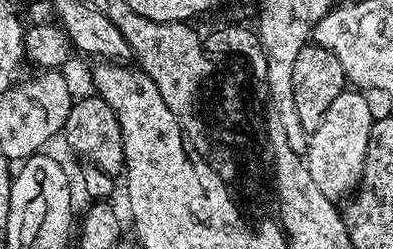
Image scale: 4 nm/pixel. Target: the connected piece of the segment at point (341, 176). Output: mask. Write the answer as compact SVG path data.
M361 90L341 92L339 98L335 98L335 102L327 106L327 114L323 114L319 130L308 133L303 159L307 170L311 170L311 178L315 178L315 186L319 186L319 190L328 200L340 201L340 196L348 197L360 185L375 119L368 98L370 99Z

